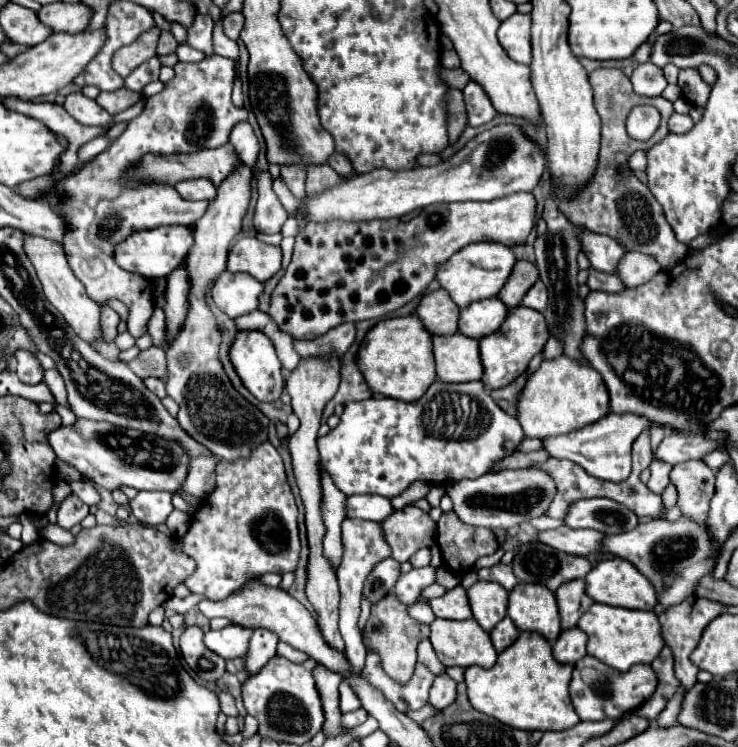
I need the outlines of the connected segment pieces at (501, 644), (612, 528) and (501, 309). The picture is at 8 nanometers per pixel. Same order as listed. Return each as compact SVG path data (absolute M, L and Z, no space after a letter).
M505 616L505 618L495 626L495 630L491 632L491 642L493 642L493 646L495 646L497 652L503 652L505 648L509 648L509 646L517 640L517 636L519 636L517 626L511 622L511 618Z
M589 498L571 504L565 524L571 528L591 528L607 536L629 532L639 524L639 518L625 506L609 498Z
M497 298L485 302L473 302L459 312L459 332L469 338L481 338L493 334L507 316L507 308Z

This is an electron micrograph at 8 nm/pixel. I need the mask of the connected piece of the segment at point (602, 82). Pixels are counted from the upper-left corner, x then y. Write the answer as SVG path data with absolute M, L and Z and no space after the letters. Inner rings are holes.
M599 68L589 74L589 84L593 88L593 98L595 98L595 108L597 114L601 116L603 132L601 132L601 152L599 152L599 166L591 182L573 198L561 198L561 192L553 194L557 200L559 208L565 212L565 216L575 222L585 226L589 232L595 234L605 234L617 240L625 250L637 250L645 252L657 258L663 270L671 270L677 262L681 262L689 250L687 244L681 244L675 238L673 228L665 220L661 204L655 200L651 190L639 182L629 168L629 156L635 150L655 146L669 134L669 116L673 114L673 104L661 96L657 98L643 98L637 96L631 88L629 78L617 70L617 68ZM637 104L651 104L661 112L661 126L659 130L645 142L637 142L627 136L625 132L625 118L631 112L633 106Z

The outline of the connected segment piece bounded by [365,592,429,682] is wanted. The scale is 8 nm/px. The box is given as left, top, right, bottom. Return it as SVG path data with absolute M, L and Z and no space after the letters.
M389 592L381 602L375 602L371 606L371 616L365 624L367 640L369 644L379 652L383 670L397 682L407 682L413 674L413 668L417 664L417 646L421 640L429 638L429 626L423 622L417 622L409 616L409 606L397 602L393 598L393 592Z

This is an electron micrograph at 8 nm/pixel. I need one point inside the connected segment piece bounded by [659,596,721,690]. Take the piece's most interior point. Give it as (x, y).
(681, 626)

